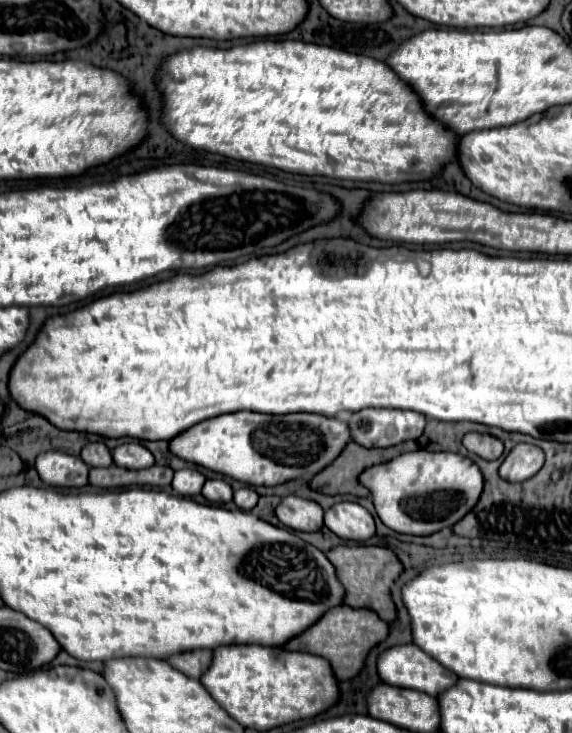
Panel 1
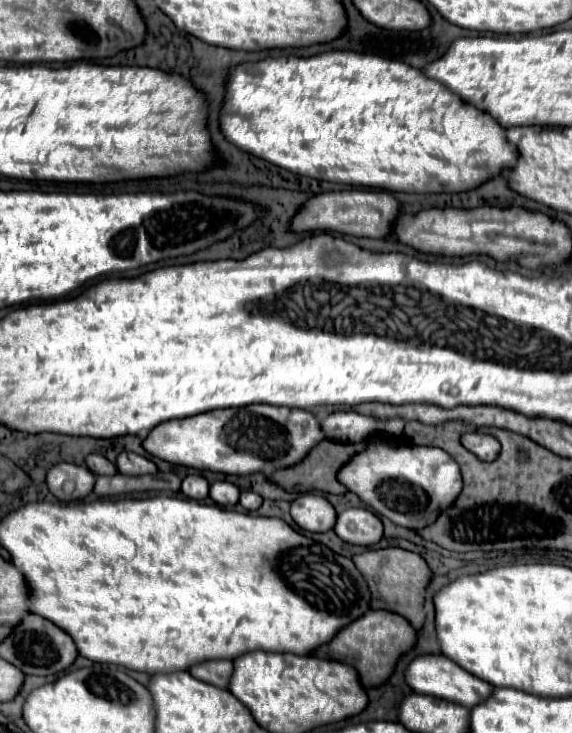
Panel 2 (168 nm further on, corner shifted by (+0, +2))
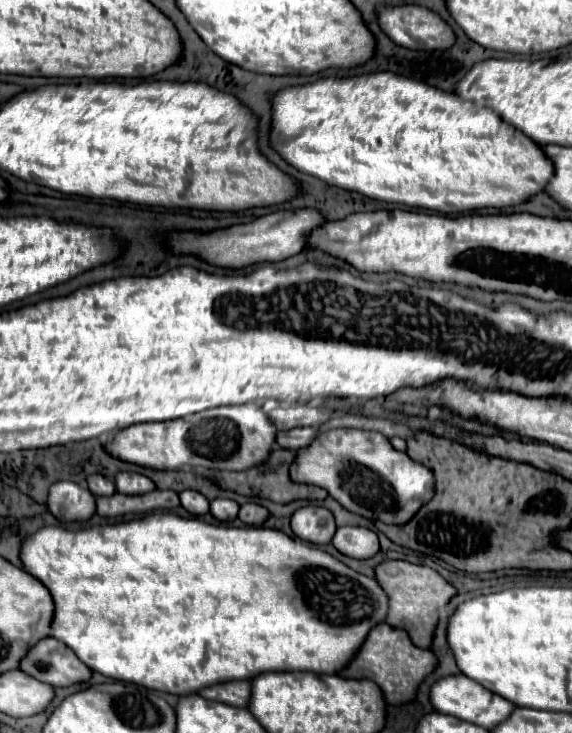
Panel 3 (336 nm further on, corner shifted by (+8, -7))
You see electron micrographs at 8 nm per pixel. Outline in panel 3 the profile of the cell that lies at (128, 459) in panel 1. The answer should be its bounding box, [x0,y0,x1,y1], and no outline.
[115,472,155,496]

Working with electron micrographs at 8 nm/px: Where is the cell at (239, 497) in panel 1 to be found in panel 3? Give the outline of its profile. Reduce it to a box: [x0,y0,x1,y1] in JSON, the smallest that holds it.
[239,504,269,526]

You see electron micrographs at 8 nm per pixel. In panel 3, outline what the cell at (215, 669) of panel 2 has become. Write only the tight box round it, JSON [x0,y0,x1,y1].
[199,680,251,708]

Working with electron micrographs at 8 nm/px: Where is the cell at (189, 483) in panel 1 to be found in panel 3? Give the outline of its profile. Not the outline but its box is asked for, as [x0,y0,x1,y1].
[179,490,209,516]

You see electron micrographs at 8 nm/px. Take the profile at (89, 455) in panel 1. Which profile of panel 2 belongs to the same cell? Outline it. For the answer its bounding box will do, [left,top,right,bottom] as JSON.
[85,453,117,475]

